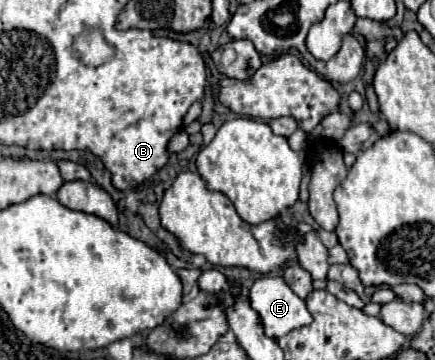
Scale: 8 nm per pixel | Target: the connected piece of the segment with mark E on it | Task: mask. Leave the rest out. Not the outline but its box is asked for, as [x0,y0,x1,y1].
[249,276,313,340]

